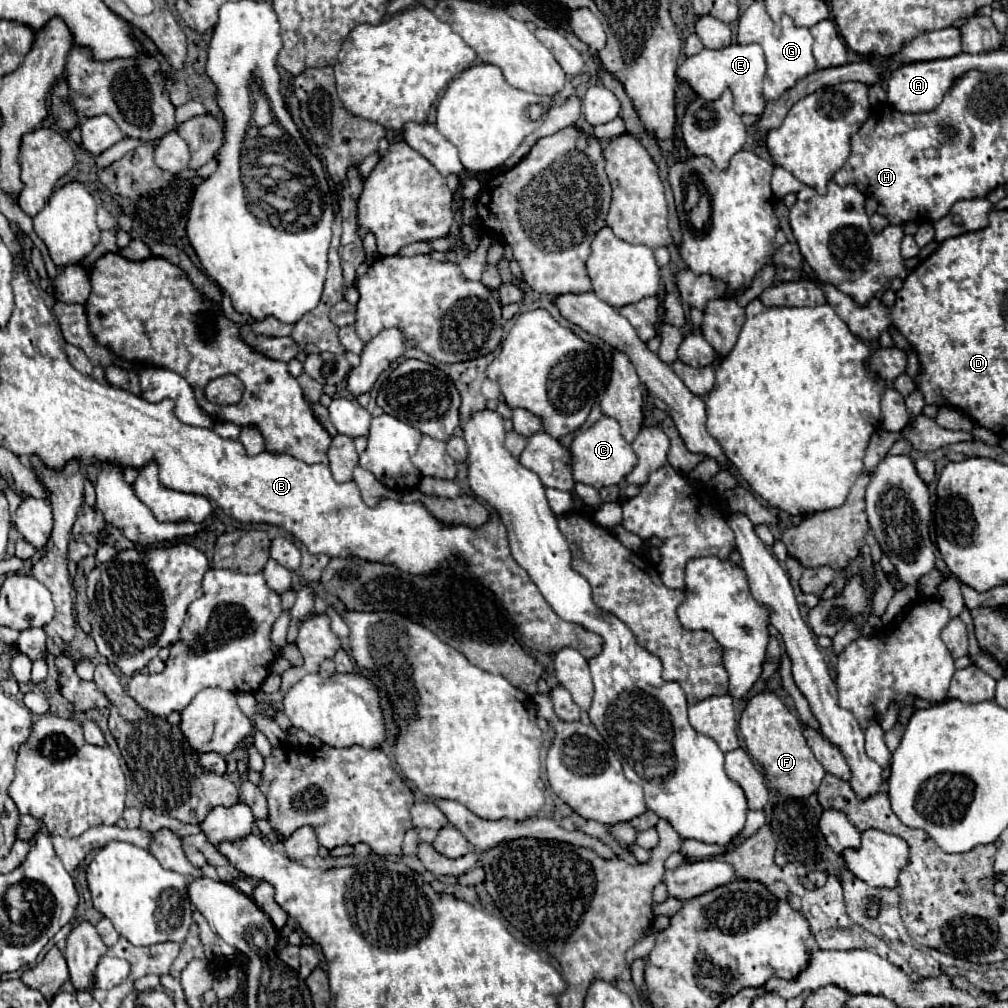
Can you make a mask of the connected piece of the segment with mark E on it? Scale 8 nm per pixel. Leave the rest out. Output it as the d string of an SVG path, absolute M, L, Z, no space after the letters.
M728 45L726 49L704 49L698 55L686 57L686 61L678 67L678 79L690 85L702 99L716 101L724 89L730 89L734 95L734 111L738 115L762 115L766 101L762 97L764 83L764 53L760 45Z

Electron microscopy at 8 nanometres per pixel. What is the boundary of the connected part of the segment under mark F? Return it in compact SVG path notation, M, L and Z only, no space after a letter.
M764 691L750 697L740 715L738 727L750 757L754 757L762 765L770 787L774 787L776 791L788 797L798 797L798 799L816 793L826 771L810 753L810 747L806 745L806 739L802 737L800 719L792 715L774 693Z

